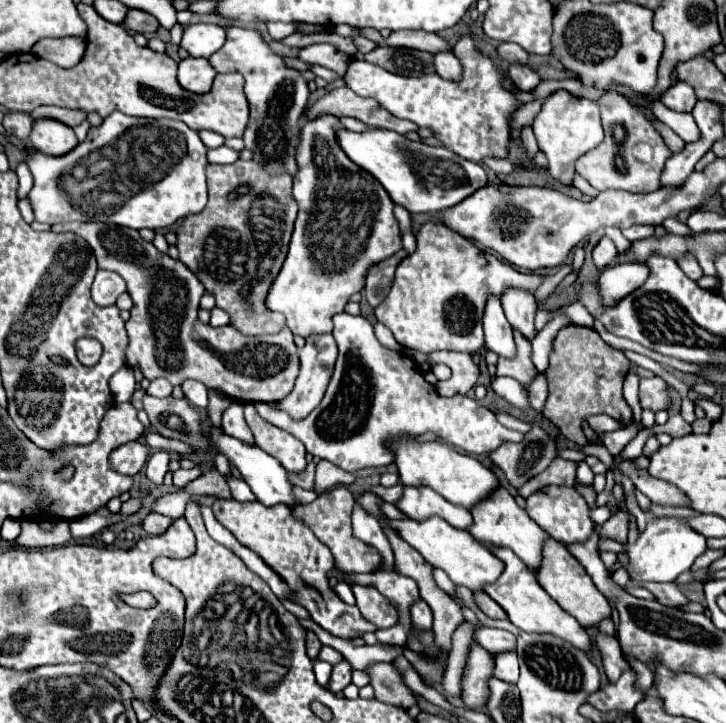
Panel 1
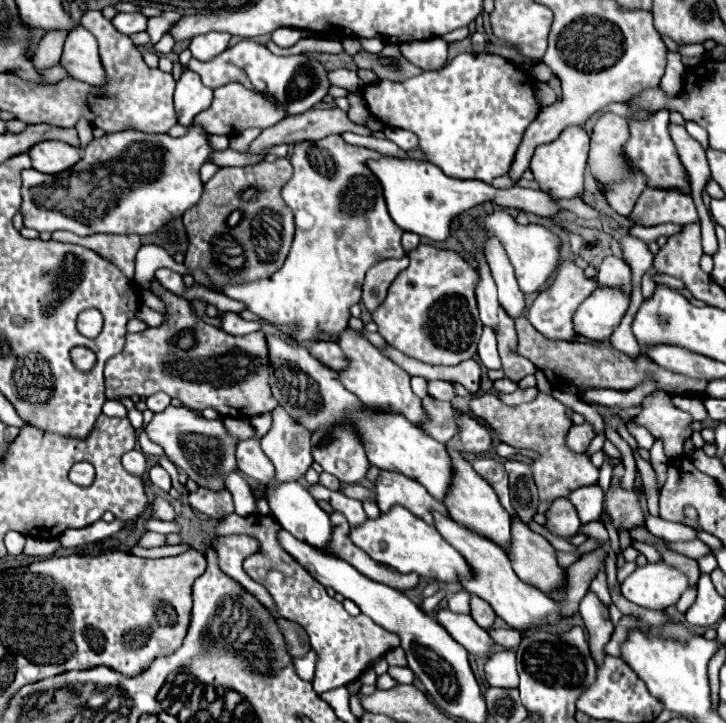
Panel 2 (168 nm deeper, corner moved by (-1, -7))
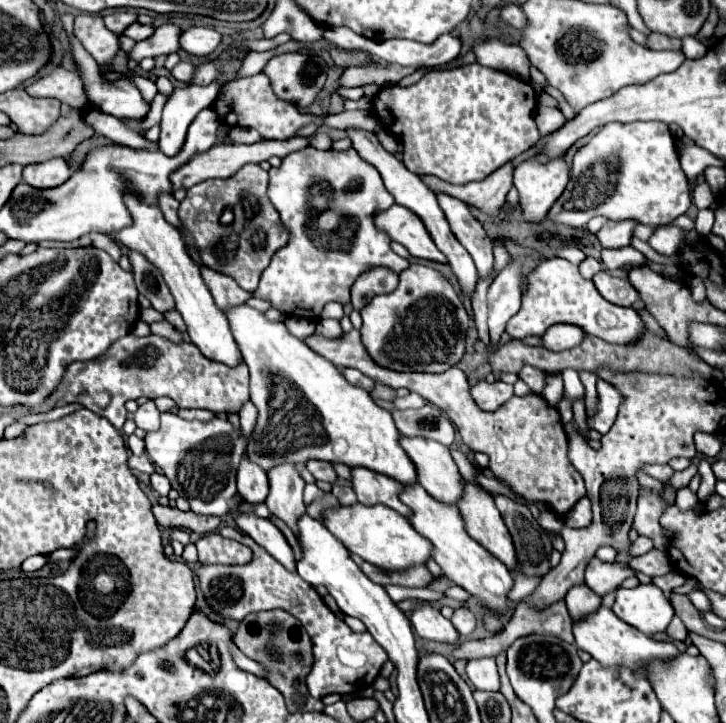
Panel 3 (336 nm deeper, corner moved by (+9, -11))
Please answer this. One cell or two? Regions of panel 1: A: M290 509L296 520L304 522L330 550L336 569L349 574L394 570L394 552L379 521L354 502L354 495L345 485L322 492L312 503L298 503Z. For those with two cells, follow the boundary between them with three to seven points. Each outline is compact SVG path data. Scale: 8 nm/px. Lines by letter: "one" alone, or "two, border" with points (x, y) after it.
A: two, border (356, 503), (351, 513), (351, 529), (378, 554), (379, 562), (375, 570)

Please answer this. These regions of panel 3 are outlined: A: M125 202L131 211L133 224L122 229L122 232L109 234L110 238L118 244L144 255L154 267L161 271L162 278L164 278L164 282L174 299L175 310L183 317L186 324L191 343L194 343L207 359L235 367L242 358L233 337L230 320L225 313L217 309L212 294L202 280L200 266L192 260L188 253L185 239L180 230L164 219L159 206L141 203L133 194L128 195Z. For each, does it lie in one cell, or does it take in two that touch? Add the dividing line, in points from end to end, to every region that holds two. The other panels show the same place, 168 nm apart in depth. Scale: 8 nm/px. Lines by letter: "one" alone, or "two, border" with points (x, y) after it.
A: one

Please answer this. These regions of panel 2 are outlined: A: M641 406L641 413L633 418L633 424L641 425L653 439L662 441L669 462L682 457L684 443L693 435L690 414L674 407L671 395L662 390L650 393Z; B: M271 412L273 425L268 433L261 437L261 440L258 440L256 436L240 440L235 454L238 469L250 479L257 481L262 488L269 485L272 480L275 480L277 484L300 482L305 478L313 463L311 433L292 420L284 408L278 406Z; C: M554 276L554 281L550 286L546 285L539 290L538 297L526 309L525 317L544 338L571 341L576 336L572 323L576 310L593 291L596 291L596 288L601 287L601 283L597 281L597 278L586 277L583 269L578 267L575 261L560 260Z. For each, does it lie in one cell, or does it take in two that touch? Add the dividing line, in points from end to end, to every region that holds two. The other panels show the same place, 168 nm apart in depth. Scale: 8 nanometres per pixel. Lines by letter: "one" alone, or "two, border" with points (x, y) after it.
A: one
B: two, border (261, 440), (260, 449), (274, 467), (273, 479)
C: one

